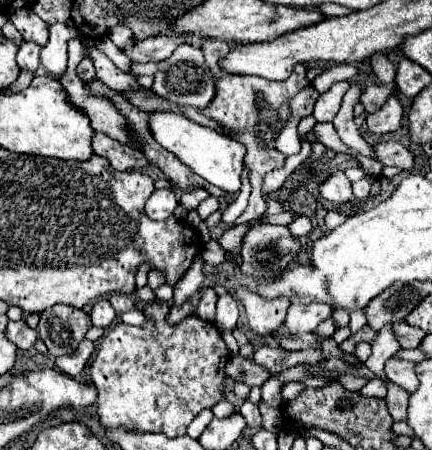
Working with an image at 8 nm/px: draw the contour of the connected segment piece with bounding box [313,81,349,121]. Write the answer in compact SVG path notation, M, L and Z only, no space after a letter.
M341 81L341 83L335 83L329 91L321 93L317 103L315 103L313 117L317 121L333 121L333 117L337 115L339 107L341 107L341 99L343 99L347 89L349 89L349 81Z

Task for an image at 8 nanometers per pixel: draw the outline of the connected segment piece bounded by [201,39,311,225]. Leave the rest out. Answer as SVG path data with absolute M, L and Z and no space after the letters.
M201 39L201 49L207 61L207 67L211 69L213 77L215 77L215 97L213 101L201 109L201 113L205 117L211 117L213 121L217 121L227 133L231 133L233 139L237 139L239 143L243 143L247 147L247 171L249 171L249 181L251 181L251 197L249 197L249 207L243 211L243 215L235 221L235 225L239 223L247 223L251 219L257 219L261 213L265 213L267 209L267 201L263 195L263 179L269 171L273 169L281 169L285 165L285 155L277 151L275 141L283 129L283 125L291 119L291 107L289 101L303 89L307 89L311 83L307 81L307 69L303 65L295 65L293 75L287 81L269 81L263 77L249 77L249 75L231 75L225 73L217 63L219 57L225 57L227 51L231 49L231 43L225 41L215 41L215 39Z

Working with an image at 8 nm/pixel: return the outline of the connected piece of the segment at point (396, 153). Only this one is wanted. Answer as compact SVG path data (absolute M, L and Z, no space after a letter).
M383 141L375 145L375 151L377 151L377 159L383 165L393 165L393 167L399 167L401 171L411 171L415 167L413 153L397 141Z

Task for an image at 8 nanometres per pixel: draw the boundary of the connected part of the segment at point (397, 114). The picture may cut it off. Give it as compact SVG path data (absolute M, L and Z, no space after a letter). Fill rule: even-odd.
M389 97L385 101L385 105L379 109L379 113L375 115L367 115L367 127L371 133L377 135L385 135L391 131L397 131L401 125L401 117L403 117L403 103L399 101L399 97ZM371 121L377 121L375 125L371 125Z

